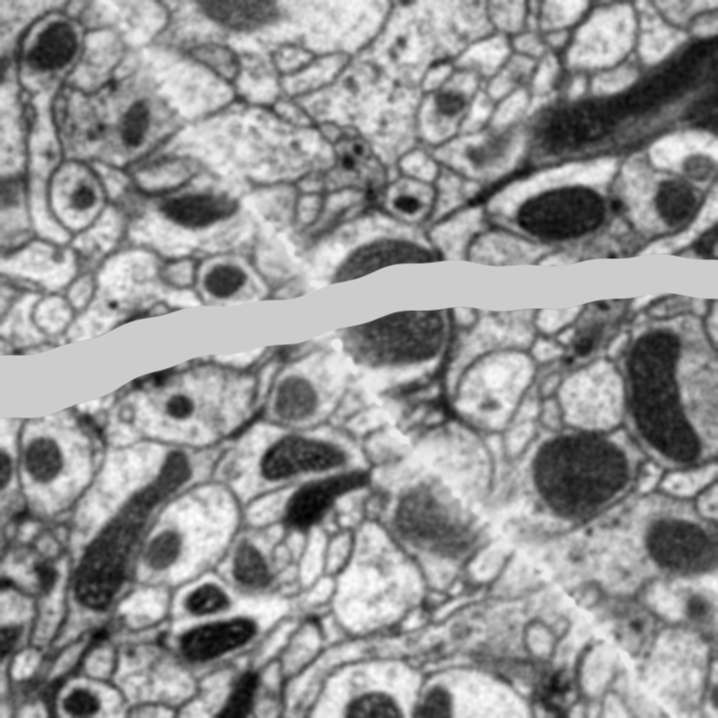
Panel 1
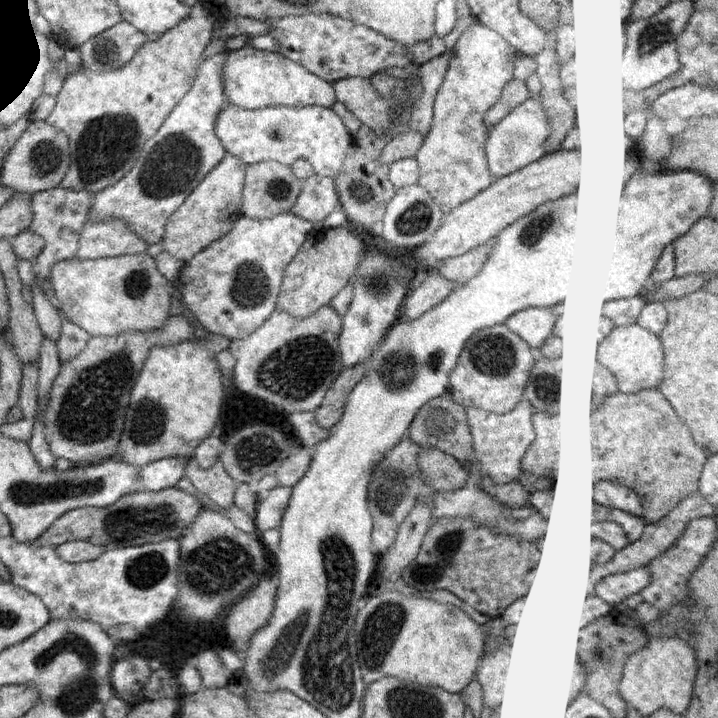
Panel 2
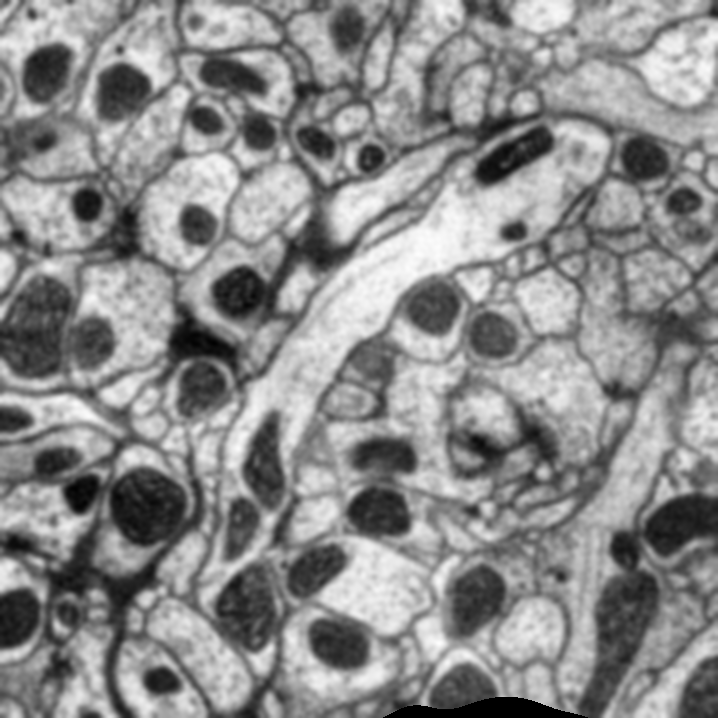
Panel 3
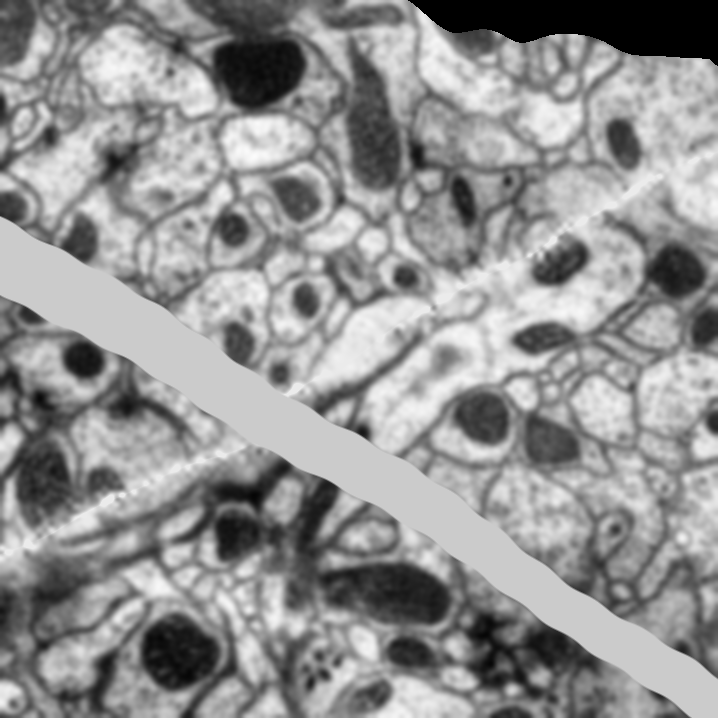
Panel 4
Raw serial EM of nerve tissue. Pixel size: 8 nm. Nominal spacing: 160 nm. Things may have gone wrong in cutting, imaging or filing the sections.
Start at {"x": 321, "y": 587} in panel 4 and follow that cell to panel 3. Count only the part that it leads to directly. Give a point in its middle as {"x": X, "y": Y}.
{"x": 407, "y": 444}

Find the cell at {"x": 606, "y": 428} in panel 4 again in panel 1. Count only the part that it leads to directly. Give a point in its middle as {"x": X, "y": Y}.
{"x": 593, "y": 400}

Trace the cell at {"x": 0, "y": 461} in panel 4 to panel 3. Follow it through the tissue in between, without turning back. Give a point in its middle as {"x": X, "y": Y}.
{"x": 1, "y": 268}

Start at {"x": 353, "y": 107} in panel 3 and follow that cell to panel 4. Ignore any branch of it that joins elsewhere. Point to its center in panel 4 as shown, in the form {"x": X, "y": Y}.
{"x": 375, "y": 243}

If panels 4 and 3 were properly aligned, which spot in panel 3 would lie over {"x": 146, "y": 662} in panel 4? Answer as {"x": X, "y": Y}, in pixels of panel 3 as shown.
{"x": 116, "y": 516}

